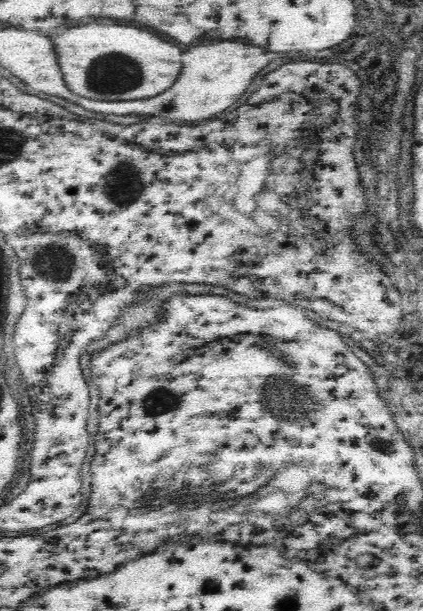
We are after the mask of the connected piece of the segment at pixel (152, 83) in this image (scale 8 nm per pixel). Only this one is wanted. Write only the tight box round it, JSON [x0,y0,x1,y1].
[53,25,181,101]

